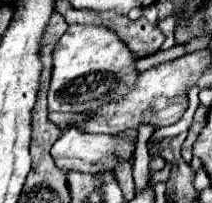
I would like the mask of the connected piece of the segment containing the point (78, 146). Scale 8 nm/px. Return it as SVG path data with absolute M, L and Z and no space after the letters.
M66 127L56 143L50 149L50 155L56 163L58 169L76 169L76 171L104 171L104 169L114 169L118 157L128 159L134 151L134 145L128 139L116 139L116 135L90 135L90 133L80 133L76 127Z

